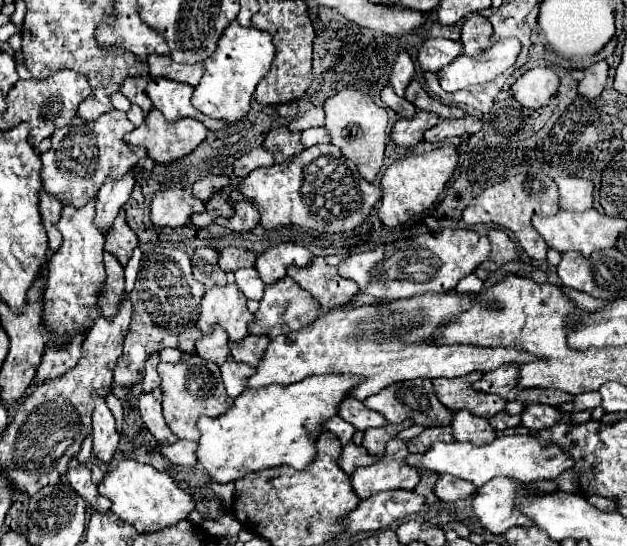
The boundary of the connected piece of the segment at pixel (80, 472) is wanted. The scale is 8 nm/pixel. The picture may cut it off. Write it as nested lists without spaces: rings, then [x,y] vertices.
[[[72,461],[68,465],[68,481],[70,485],[78,491],[78,495],[88,501],[90,507],[94,507],[96,511],[108,511],[110,509],[110,503],[104,495],[98,493],[96,485],[92,483],[92,477],[90,477],[90,469],[88,465],[84,463],[78,463],[78,461]]]

